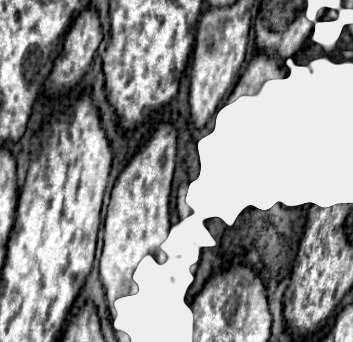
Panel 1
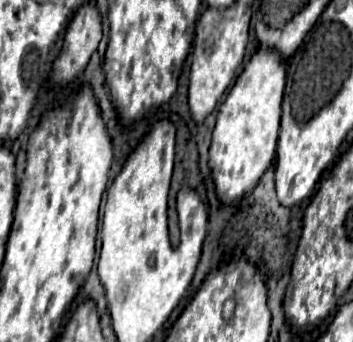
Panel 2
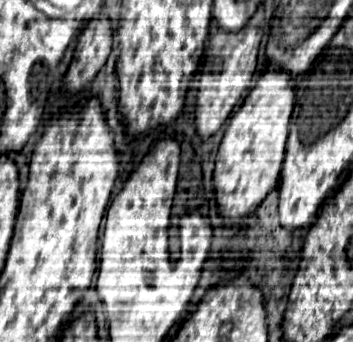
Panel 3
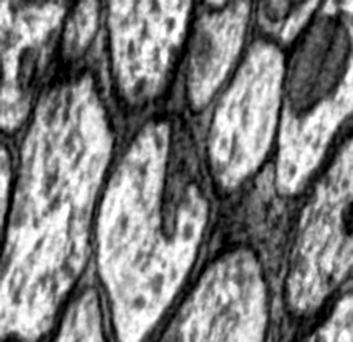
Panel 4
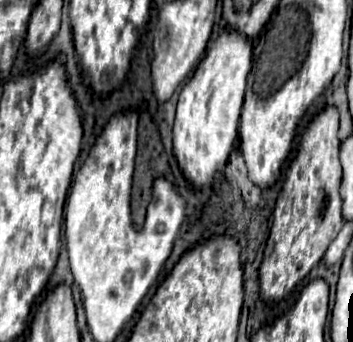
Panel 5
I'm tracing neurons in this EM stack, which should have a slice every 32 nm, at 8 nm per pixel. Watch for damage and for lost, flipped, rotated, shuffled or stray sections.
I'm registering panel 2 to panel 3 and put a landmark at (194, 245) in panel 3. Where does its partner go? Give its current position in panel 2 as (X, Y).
(192, 224)

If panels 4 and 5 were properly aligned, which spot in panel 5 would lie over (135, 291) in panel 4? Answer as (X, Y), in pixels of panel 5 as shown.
(108, 286)

